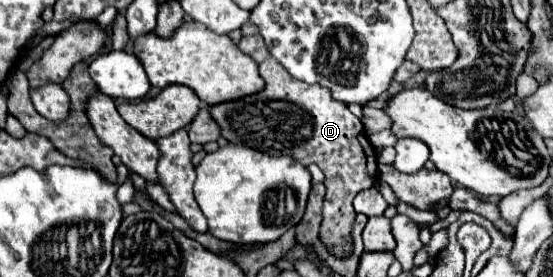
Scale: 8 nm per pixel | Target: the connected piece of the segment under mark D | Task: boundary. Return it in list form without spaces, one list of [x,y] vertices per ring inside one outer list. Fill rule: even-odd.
[[[261,35],[243,37],[239,49],[257,61],[259,73],[265,81],[265,87],[243,99],[209,105],[209,113],[219,123],[221,135],[233,145],[245,145],[267,155],[289,155],[301,165],[317,163],[325,173],[327,197],[323,205],[323,223],[321,223],[321,241],[331,249],[333,255],[343,257],[351,251],[351,225],[355,219],[353,197],[373,187],[377,181],[377,161],[371,153],[365,151],[367,137],[363,133],[363,123],[355,117],[345,103],[331,99],[331,91],[321,85],[307,85],[303,81],[287,75],[287,69],[275,61]],[[363,133],[363,145],[359,135]]]

